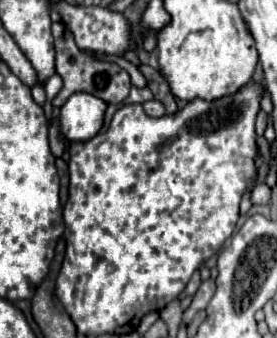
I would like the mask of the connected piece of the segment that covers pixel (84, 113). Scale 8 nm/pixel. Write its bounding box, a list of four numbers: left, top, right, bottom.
[61,93,107,141]

